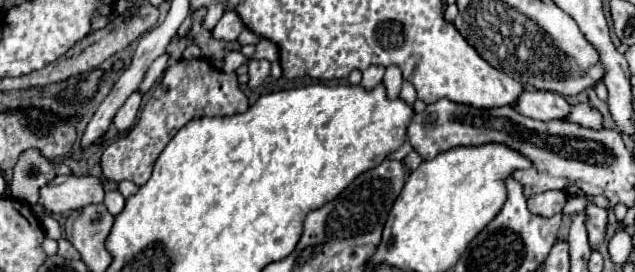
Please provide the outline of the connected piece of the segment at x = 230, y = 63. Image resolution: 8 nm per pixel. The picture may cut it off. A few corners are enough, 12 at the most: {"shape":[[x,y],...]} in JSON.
{"shape":[[238,51],[224,57],[224,73],[234,73],[246,57]]}

